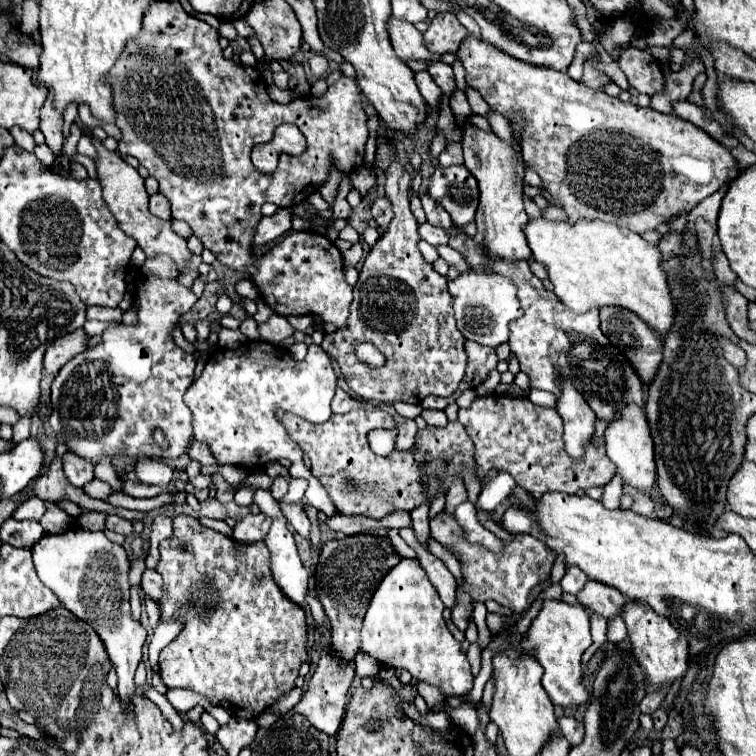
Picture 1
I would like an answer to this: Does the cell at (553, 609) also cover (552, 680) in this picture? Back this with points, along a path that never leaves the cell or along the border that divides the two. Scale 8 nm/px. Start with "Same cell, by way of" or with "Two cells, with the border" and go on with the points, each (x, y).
Same cell, by way of (558, 631), (544, 661), (552, 678)

